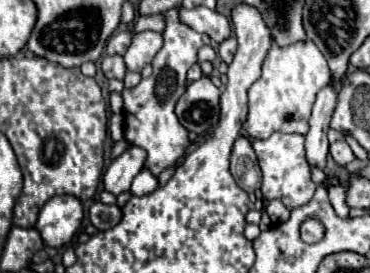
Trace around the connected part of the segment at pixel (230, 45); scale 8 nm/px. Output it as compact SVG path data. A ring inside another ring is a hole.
M231 35L231 37L225 39L225 41L221 43L221 47L219 47L221 59L223 59L225 63L231 63L231 59L233 59L233 55L235 55L235 49L237 49L237 39L233 39L233 35Z

